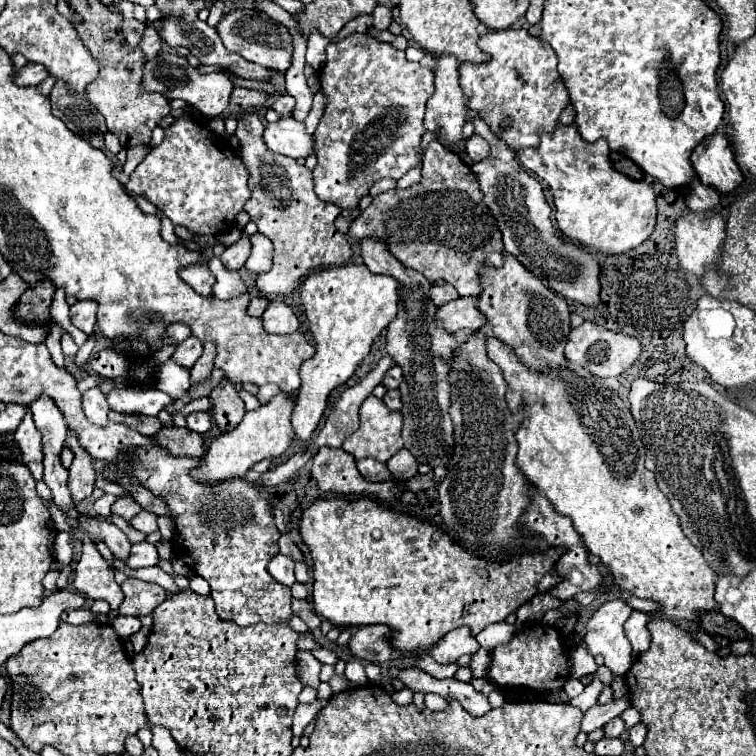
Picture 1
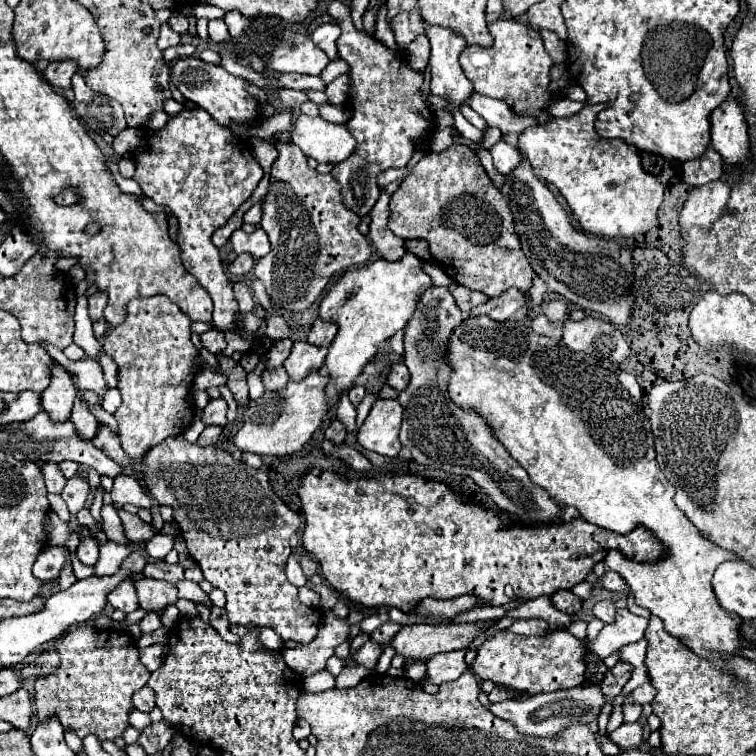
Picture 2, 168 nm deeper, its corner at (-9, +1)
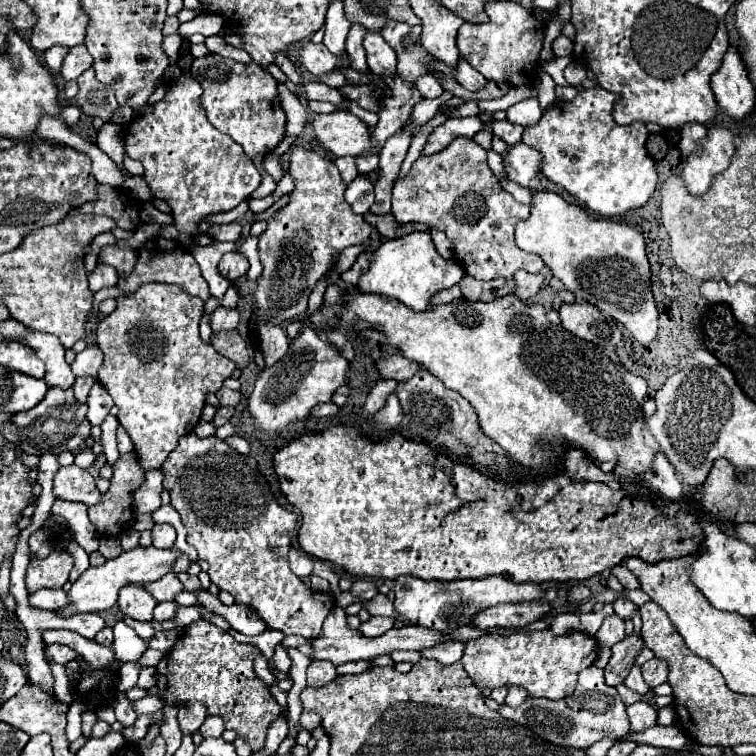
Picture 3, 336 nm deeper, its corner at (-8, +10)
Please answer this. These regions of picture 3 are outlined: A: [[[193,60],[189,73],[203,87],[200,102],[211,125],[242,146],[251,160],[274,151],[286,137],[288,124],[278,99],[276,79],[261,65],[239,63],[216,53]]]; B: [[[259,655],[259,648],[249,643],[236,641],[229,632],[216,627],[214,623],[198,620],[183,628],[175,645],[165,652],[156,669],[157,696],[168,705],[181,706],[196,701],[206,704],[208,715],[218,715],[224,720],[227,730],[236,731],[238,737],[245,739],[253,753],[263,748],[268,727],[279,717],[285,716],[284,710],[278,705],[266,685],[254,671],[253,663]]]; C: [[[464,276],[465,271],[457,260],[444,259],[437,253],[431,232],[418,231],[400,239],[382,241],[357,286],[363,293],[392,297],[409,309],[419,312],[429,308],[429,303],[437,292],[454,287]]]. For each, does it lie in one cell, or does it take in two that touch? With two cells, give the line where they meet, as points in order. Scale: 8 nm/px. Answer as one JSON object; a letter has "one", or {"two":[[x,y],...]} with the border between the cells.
{"A":"one","B":"one","C":"one"}

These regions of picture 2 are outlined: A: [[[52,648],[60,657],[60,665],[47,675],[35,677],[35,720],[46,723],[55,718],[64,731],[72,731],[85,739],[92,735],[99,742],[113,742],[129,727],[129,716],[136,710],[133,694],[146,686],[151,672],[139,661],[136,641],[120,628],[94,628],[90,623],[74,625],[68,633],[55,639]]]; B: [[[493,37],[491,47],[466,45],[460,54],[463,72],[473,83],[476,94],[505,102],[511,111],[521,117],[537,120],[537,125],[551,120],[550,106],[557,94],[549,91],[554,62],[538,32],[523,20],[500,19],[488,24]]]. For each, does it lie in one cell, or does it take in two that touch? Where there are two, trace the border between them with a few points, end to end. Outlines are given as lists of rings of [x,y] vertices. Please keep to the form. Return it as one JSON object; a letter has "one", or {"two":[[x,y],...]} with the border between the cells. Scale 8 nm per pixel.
{"A":"one","B":"one"}

